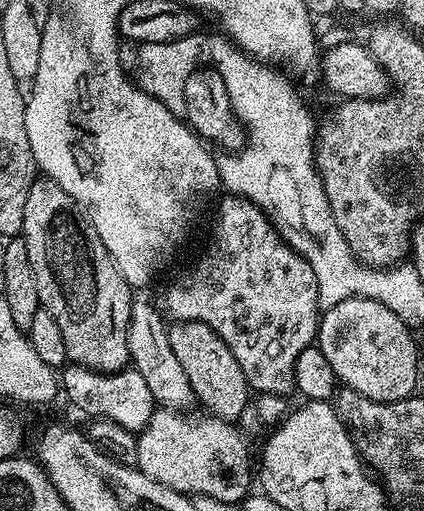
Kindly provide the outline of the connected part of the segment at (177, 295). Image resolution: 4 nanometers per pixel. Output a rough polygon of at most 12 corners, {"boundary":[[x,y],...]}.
{"boundary":[[217,207],[162,293],[211,325],[254,392],[288,396],[314,346],[315,273],[260,207]]}

